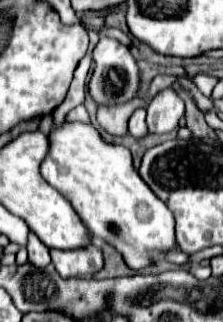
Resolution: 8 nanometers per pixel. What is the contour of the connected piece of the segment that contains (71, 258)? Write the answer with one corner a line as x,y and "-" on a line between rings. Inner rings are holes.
89,243
89,247
81,249
49,249
51,253
51,263
59,271
61,277
85,277
93,275
103,267
103,253
101,247
95,243

